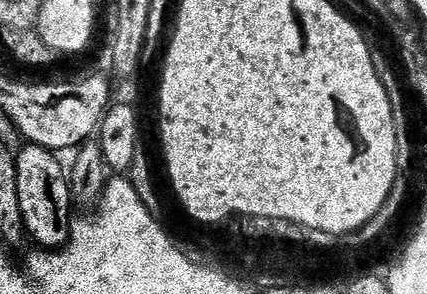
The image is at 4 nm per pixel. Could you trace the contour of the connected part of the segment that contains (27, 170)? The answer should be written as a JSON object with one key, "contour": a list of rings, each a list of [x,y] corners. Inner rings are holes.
{"contour":[[[26,143],[17,148],[16,186],[20,193],[20,213],[24,213],[26,234],[31,240],[35,239],[37,246],[42,249],[61,249],[70,239],[70,224],[72,214],[72,196],[67,168],[55,152],[44,149],[35,143]]]}

